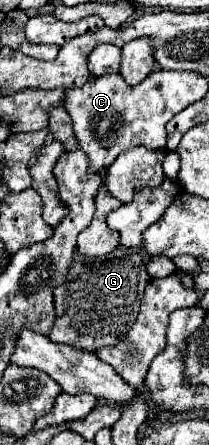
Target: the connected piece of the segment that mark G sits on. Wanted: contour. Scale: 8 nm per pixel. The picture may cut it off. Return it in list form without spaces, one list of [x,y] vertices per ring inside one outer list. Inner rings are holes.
[[[132,252],[124,258],[106,258],[100,262],[76,260],[68,270],[66,282],[54,290],[56,324],[50,330],[50,340],[80,348],[84,352],[116,346],[136,322],[146,284],[148,272],[138,252]]]

